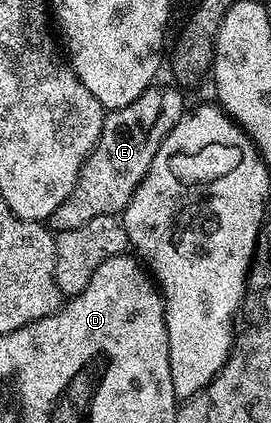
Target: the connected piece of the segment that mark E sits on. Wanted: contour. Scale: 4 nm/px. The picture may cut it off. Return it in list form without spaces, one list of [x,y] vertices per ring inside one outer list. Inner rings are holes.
[[[153,85],[146,88],[137,99],[130,101],[130,105],[105,114],[96,148],[86,157],[76,182],[76,188],[72,190],[70,197],[66,197],[66,201],[62,201],[62,205],[58,205],[58,209],[54,209],[50,223],[57,232],[66,229],[78,229],[78,225],[86,225],[86,221],[94,221],[94,217],[116,215],[123,212],[124,206],[128,204],[130,197],[146,177],[162,141],[168,136],[170,129],[181,119],[186,110],[184,95],[178,88],[160,86]]]

